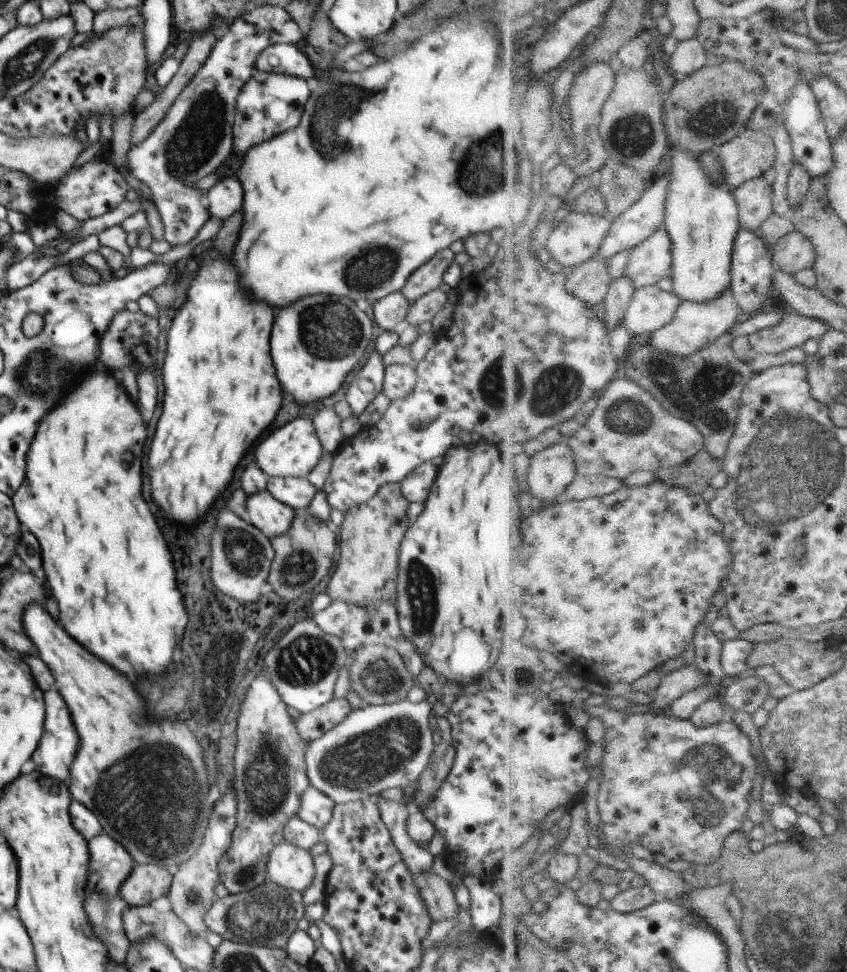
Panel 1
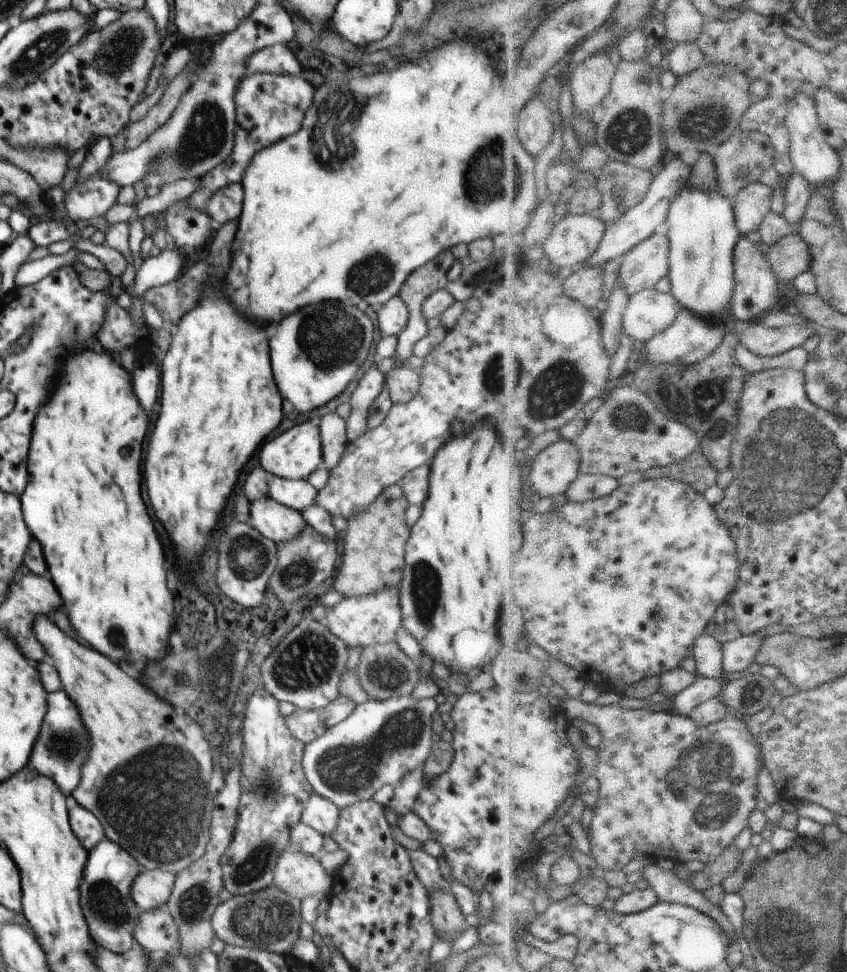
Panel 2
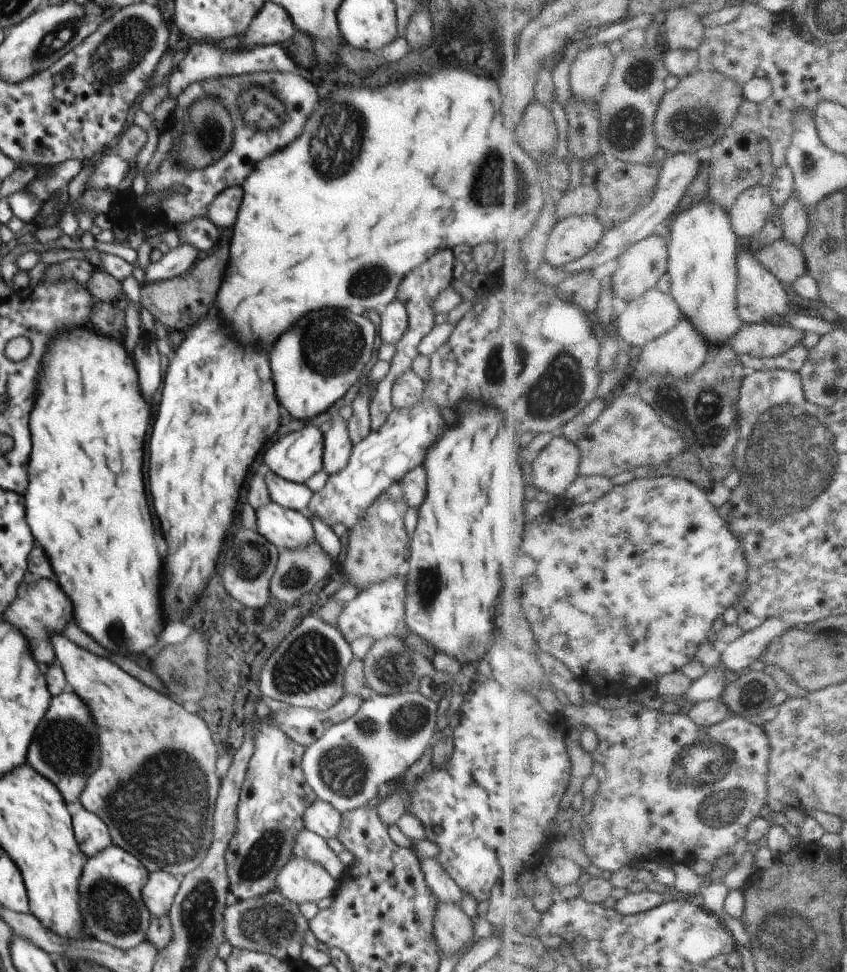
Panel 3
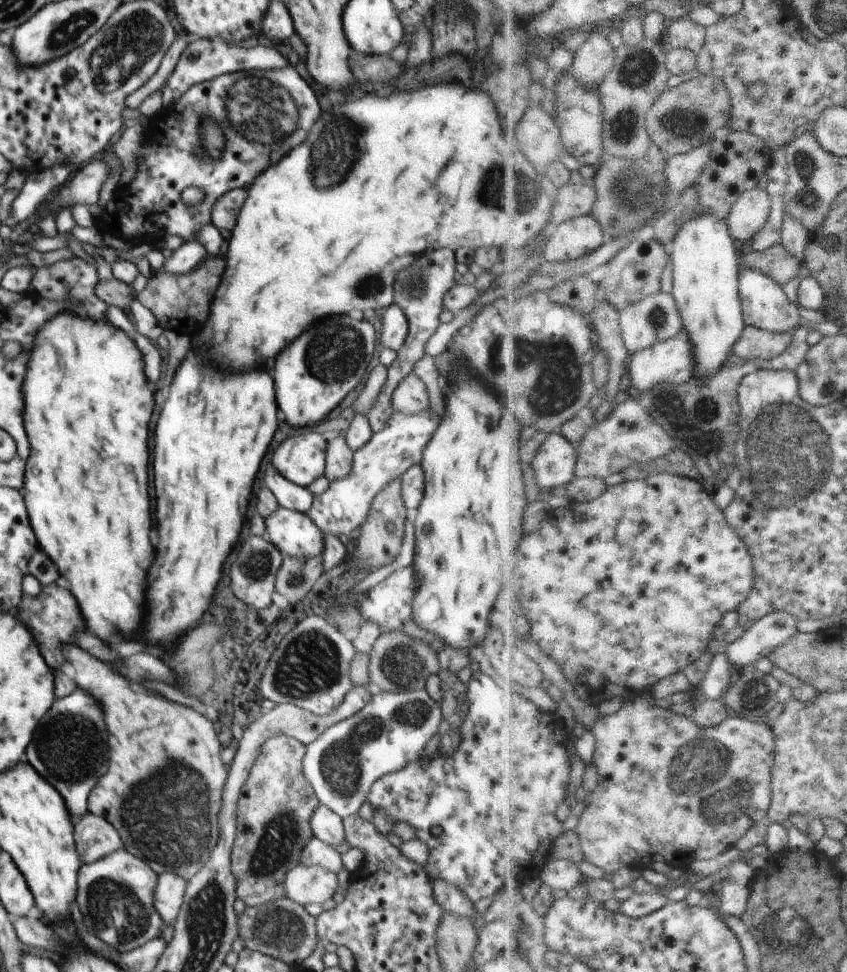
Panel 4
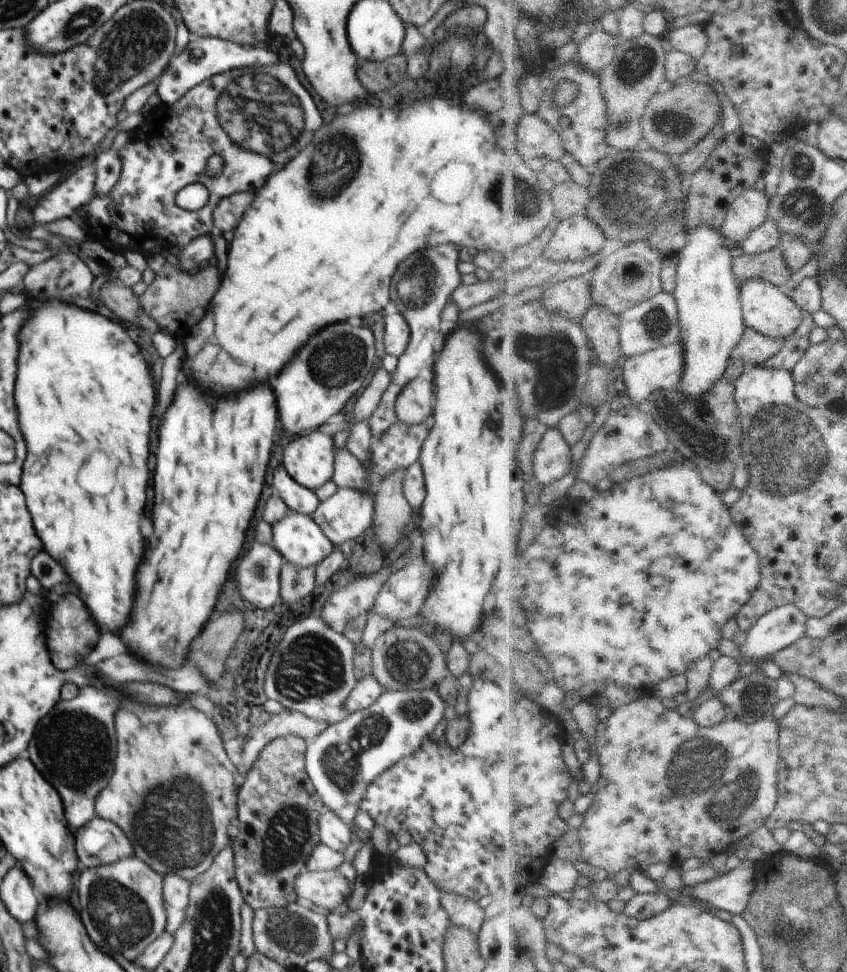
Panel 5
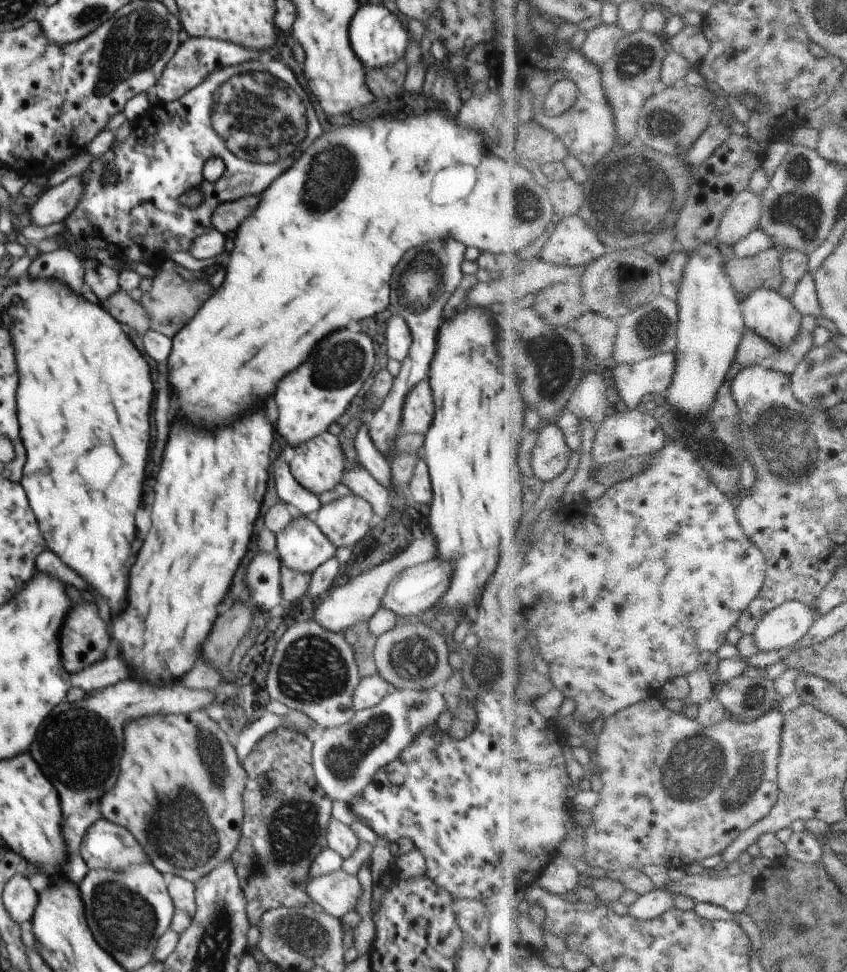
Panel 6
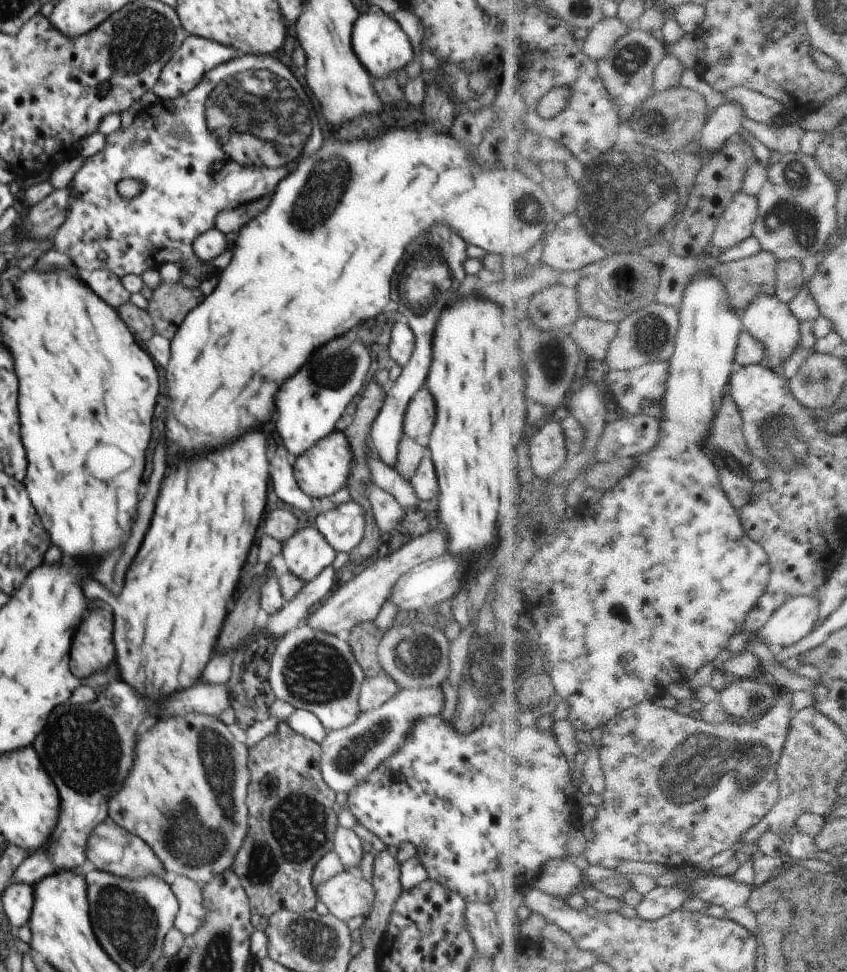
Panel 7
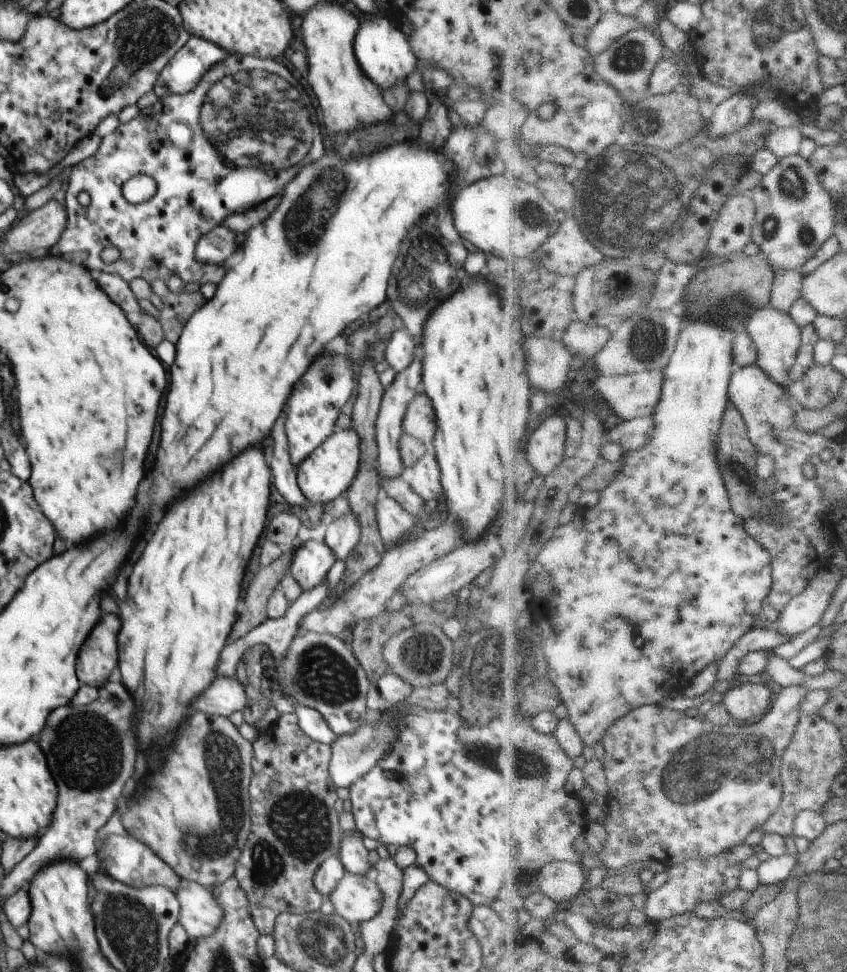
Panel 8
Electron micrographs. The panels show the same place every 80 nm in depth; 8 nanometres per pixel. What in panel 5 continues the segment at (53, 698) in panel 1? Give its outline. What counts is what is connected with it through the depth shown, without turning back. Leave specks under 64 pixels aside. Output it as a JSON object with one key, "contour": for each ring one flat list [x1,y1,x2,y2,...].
{"contour":[[130,682,130,684,122,684,122,686,117,687,112,685,84,687,79,690,76,698,58,701,54,710,38,722,36,738,28,746,28,754,30,754,32,764,38,768,41,776,61,796,68,826,74,834,96,816,96,794,100,794,100,790,104,788,104,784,108,784,108,778,112,776,114,758,116,758,116,744,118,744,116,742,116,730,114,730,114,716,116,716,116,704,120,708,120,700,124,700,124,698,132,698,140,704,148,704,148,706,154,707,156,707,156,704,158,704,158,707,178,707,180,705,188,706,189,704,185,701,187,693,179,693,169,686,153,682]]}

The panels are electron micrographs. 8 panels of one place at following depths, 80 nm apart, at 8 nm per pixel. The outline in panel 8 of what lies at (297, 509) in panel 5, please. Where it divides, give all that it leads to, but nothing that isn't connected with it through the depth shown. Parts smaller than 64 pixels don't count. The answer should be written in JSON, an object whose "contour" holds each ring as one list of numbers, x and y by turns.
{"contour":[[280,414,272,430,271,480,278,492,292,506,305,506,307,498,297,481,297,470,290,460,289,442,285,433,286,414]]}

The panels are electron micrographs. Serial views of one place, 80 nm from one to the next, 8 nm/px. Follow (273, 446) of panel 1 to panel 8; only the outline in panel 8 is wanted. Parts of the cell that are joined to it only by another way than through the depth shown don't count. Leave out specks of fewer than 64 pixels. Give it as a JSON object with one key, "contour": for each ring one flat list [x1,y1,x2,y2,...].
{"contour":[[351,425,349,428,337,428,316,450,313,450,305,461,296,467,297,481,304,496,314,504,323,506,342,496,356,478,360,462,360,437,357,430]]}

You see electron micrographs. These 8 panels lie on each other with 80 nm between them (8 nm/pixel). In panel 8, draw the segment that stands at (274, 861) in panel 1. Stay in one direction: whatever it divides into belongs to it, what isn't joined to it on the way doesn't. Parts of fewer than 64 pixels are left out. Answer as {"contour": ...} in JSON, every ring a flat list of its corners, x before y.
{"contour":[[346,872,328,896,335,913,349,923,374,918,383,905,383,892,377,882,364,875]]}

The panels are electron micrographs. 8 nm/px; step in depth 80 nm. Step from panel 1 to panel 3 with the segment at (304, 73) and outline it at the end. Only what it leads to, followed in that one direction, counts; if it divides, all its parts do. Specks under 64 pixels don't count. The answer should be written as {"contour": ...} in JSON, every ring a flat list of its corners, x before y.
{"contour":[[193,44,185,52,184,58,171,72,168,84,168,96,177,96,190,84,220,77,247,75,252,73,267,73,270,71,297,72,292,59,278,45,258,45,245,50,225,49,213,44]]}

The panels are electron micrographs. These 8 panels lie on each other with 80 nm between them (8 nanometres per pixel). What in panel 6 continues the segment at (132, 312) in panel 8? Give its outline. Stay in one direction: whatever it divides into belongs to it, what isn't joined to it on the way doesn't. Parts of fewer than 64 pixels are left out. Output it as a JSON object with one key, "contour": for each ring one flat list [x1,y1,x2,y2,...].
{"contour":[[92,259,86,260,84,264,86,289,92,290,99,298,99,303,106,308,107,300,121,289,119,285,120,272]]}

